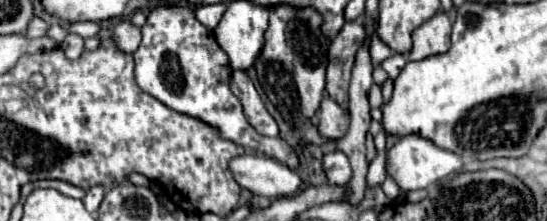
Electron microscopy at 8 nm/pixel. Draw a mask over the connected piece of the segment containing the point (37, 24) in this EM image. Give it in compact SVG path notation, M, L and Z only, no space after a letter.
M33 17L33 21L29 21L29 29L27 29L27 37L43 37L47 33L47 23L43 19Z

